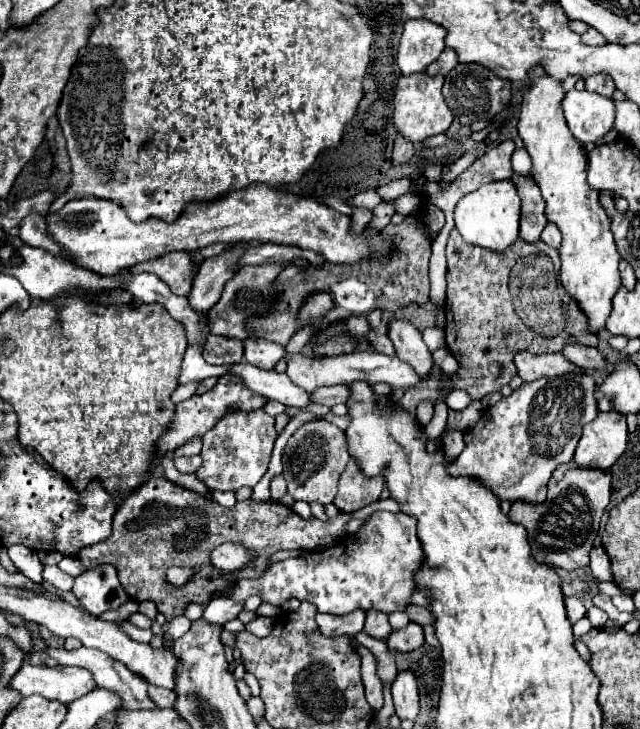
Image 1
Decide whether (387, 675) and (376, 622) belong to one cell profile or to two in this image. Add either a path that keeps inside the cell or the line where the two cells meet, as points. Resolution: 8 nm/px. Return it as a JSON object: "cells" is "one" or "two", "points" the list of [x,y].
{"cells":"two","points":[[363,631],[365,632],[365,634],[373,636],[373,638],[386,640]]}

